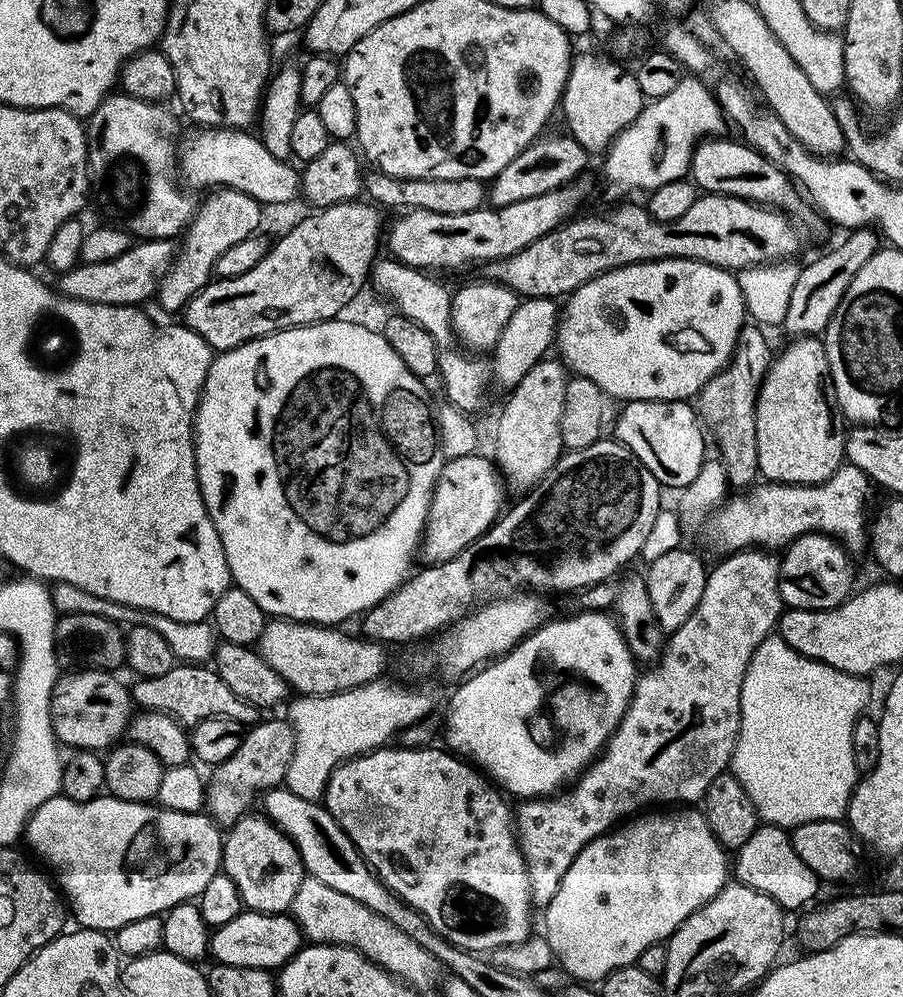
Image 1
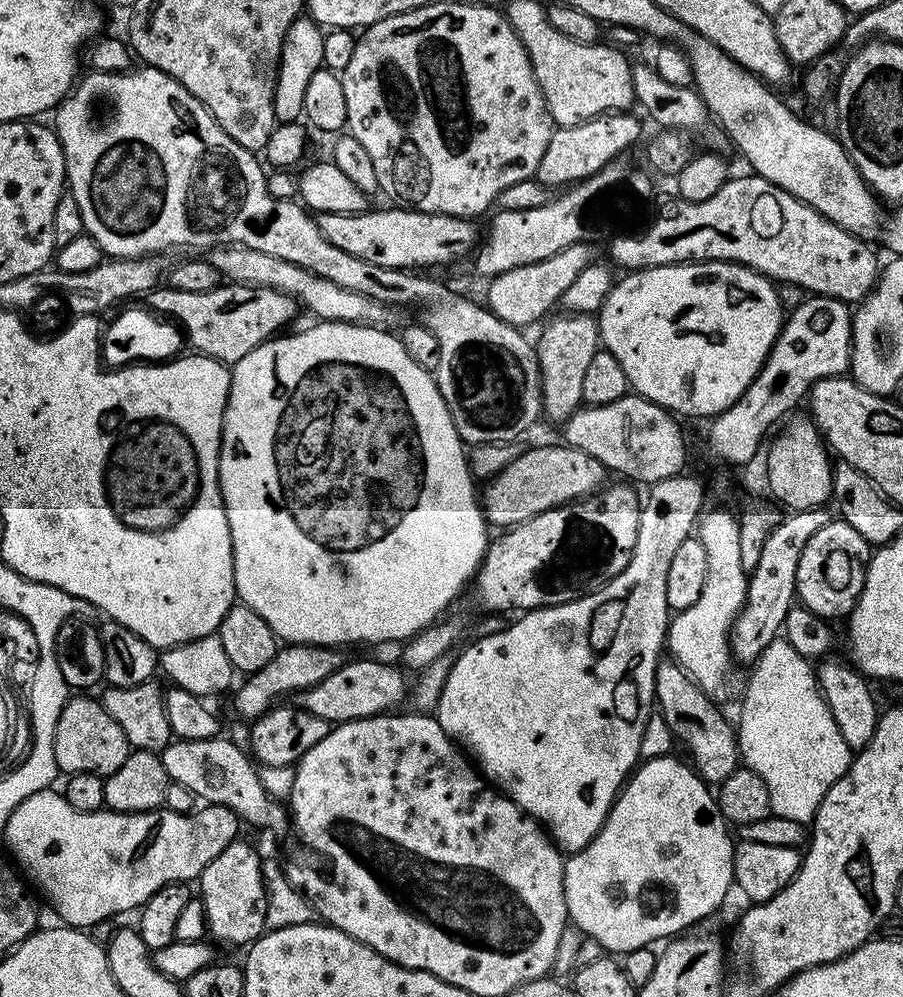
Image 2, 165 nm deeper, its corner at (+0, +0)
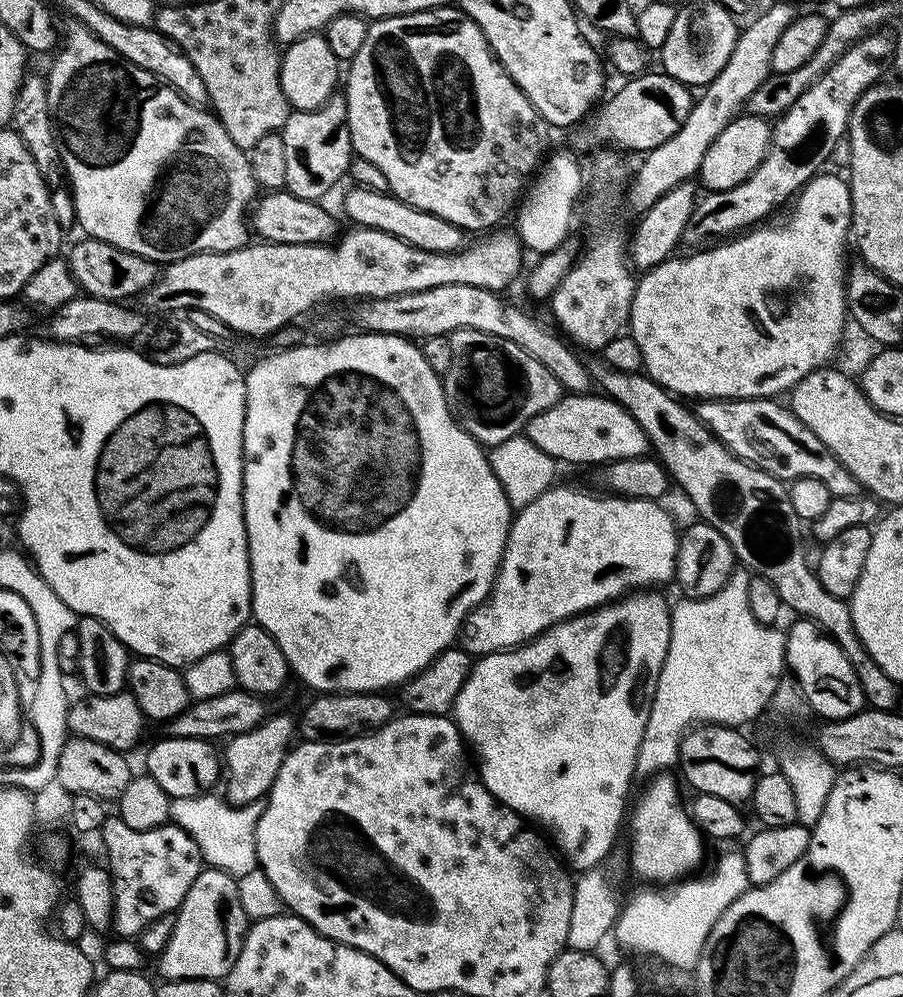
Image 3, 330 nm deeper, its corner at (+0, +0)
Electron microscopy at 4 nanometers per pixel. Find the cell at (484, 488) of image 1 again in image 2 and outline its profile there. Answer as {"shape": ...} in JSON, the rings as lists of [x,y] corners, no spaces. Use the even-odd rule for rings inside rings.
{"shape":[[[563,442],[544,444],[541,448],[525,447],[514,462],[507,464],[482,488],[484,518],[497,529],[508,530],[532,520],[551,508],[570,504],[605,487],[606,469],[598,458],[590,458],[586,450],[570,448]]]}

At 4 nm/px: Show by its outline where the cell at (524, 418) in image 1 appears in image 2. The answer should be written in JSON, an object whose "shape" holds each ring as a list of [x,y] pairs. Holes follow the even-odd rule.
{"shape":[[[553,315],[543,325],[545,328],[540,332],[540,341],[537,339],[534,347],[540,363],[543,415],[549,416],[550,419],[557,420],[557,422],[563,422],[570,419],[577,408],[581,407],[582,382],[586,375],[586,369],[590,366],[590,358],[594,358],[594,354],[598,350],[600,329],[597,321],[591,315],[559,315]]]}

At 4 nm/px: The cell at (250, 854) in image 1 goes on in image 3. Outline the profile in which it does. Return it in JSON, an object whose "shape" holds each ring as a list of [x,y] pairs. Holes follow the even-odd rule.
{"shape":[[[205,867],[203,872],[194,878],[194,886],[186,894],[179,908],[174,913],[174,934],[170,934],[170,942],[166,942],[163,952],[158,957],[161,977],[164,980],[218,980],[223,981],[234,966],[238,954],[242,950],[244,936],[248,933],[250,919],[244,913],[239,902],[239,886],[237,877],[228,872],[212,867]]]}

